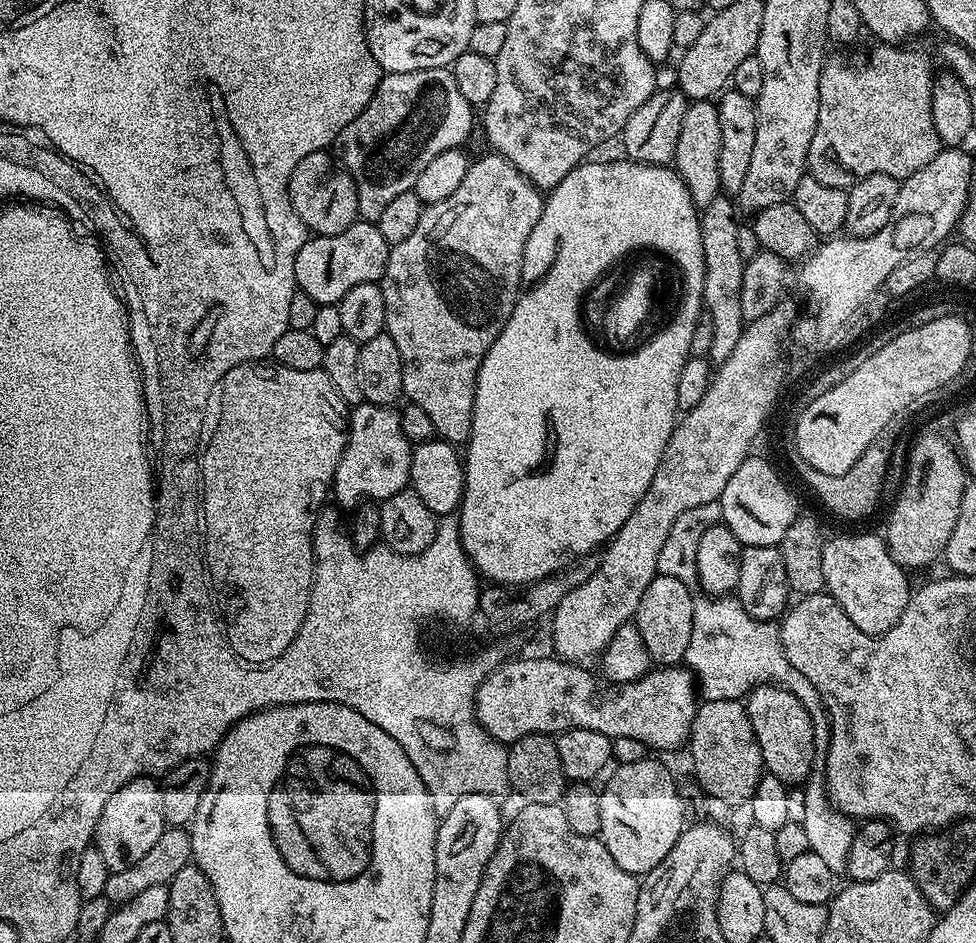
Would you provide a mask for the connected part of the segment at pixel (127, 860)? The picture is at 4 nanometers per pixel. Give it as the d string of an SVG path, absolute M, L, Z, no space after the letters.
M139 776L126 782L122 790L110 794L102 818L98 818L94 847L102 854L109 872L126 870L154 847L154 842L162 838L165 827L159 783L153 777Z

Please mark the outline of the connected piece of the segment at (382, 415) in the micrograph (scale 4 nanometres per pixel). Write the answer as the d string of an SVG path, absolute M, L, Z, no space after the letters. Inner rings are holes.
M361 402L351 409L346 420L346 439L340 465L331 491L340 504L355 505L360 501L383 502L409 487L410 458L414 445L402 434L400 413L386 404Z

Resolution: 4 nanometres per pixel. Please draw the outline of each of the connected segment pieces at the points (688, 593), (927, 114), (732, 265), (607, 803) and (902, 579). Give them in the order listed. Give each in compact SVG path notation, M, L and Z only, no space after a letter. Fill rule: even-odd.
M656 575L642 593L642 602L638 602L634 622L642 638L646 641L646 650L656 666L676 666L683 661L686 646L690 646L690 630L694 630L694 592L685 581L673 576Z
M883 42L868 52L864 64L851 64L836 56L825 59L818 86L818 126L808 151L807 171L822 186L849 189L857 180L870 174L890 174L903 178L914 174L930 158L934 158L942 145L934 130L932 108L932 62L929 56L912 46L897 46Z
M728 194L716 196L714 202L700 212L700 241L704 255L703 311L710 314L710 322L714 325L707 359L716 366L724 364L730 354L734 354L734 346L738 346L738 338L742 338L746 327L742 318L742 270L745 260L738 251L738 230L742 224L736 221L736 212L737 205Z
M651 758L621 764L615 770L617 772L609 778L608 785L599 789L602 826L598 838L622 870L640 878L670 854L674 842L678 842L686 827L678 800L677 781Z
M860 532L857 536L836 536L825 539L822 550L822 574L824 575L824 587L829 596L832 596L846 610L846 618L871 636L883 636L886 630L893 628L902 618L902 614L908 605L910 587L908 588L909 573L890 558L890 550L883 537L872 532Z

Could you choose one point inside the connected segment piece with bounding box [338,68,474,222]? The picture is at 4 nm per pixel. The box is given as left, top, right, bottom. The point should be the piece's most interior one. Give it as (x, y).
(413, 116)

